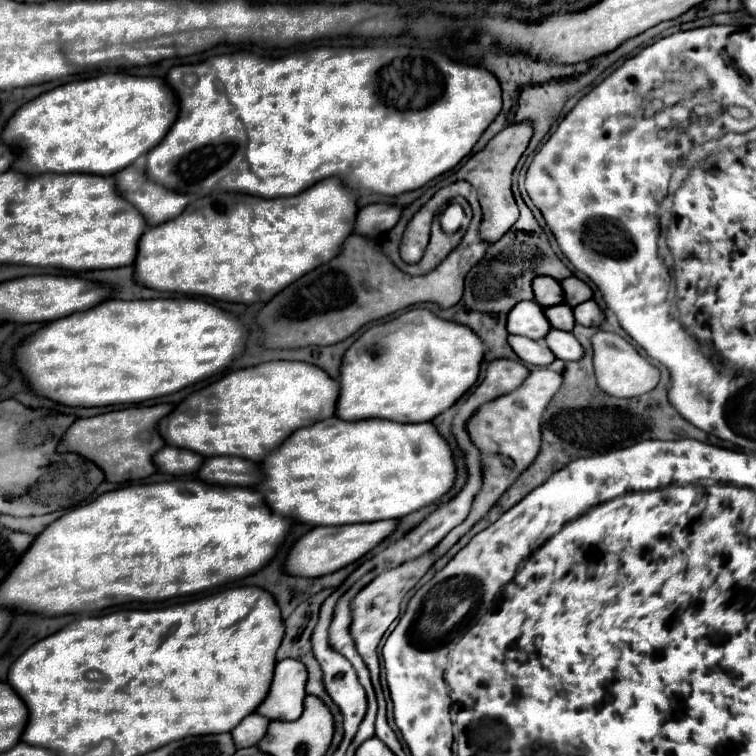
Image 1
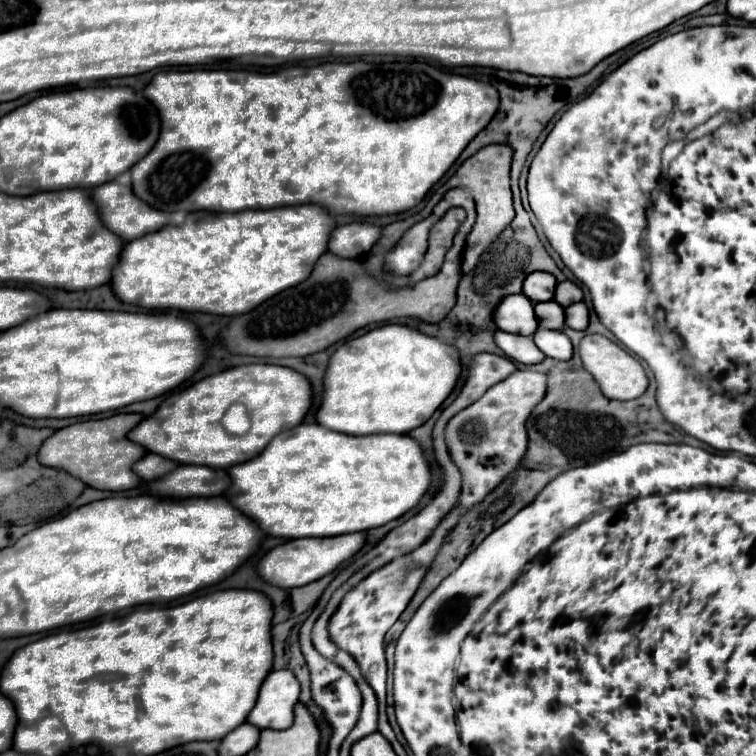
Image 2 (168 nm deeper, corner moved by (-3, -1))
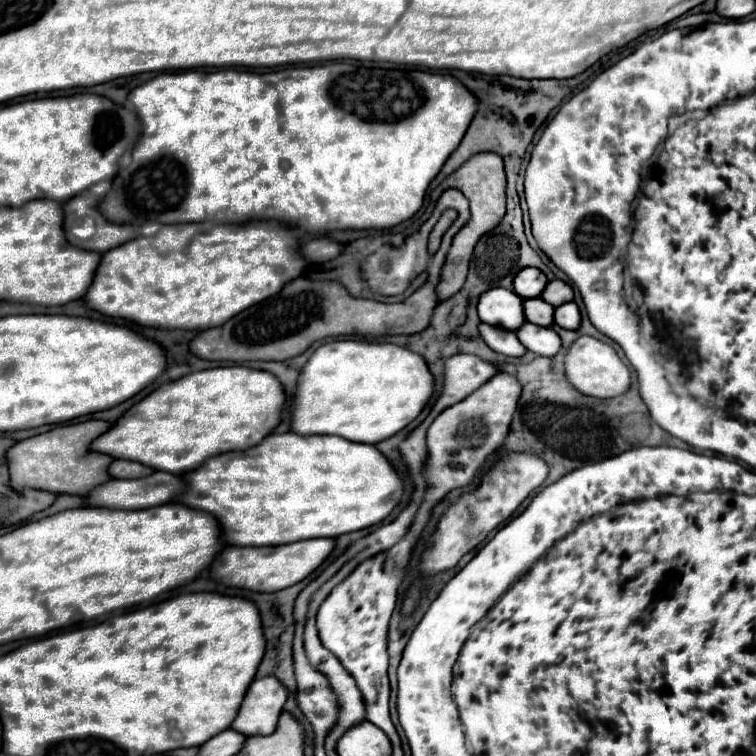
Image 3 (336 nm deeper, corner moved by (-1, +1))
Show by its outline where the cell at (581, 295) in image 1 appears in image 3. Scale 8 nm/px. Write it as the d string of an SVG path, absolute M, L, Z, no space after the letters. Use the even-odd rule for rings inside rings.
M554 279L554 281L550 281L550 283L546 285L546 289L542 291L540 297L542 297L544 301L548 301L550 305L560 307L562 303L568 303L568 301L574 299L574 291L572 291L572 287L566 285L564 281Z

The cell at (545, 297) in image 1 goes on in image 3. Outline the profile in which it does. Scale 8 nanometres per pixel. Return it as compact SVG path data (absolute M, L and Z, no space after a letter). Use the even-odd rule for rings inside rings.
M526 267L524 271L520 271L514 279L514 291L516 295L520 295L522 299L530 299L530 297L540 297L544 287L546 287L548 279L542 271L538 271L536 267Z

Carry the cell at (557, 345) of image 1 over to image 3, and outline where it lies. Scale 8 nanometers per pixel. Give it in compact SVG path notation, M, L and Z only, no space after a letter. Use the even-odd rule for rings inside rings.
M528 321L516 331L516 335L518 335L520 343L528 351L532 351L536 355L554 357L560 351L560 347L562 347L562 341L560 341L560 337L558 337L558 333L554 329L538 327L538 325L528 323Z

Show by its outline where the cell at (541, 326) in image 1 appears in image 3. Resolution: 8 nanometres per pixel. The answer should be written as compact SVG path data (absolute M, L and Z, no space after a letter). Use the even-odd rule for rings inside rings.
M490 289L480 297L478 315L484 323L504 327L508 331L518 331L524 317L524 299L520 299L514 291L508 289Z

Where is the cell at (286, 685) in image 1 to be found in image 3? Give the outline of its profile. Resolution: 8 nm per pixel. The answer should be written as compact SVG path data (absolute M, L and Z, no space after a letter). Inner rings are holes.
M274 675L256 679L240 707L232 729L250 735L270 735L276 729L276 719L280 717L284 703L288 699L288 689Z

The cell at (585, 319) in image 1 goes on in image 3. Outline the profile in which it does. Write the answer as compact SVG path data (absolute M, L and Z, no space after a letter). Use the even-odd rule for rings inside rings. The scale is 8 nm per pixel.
M574 301L564 303L556 307L554 311L554 323L558 323L564 329L578 329L580 327L580 311Z

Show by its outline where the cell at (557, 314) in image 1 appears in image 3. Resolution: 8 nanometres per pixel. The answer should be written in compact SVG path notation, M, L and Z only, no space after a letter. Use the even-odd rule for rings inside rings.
M540 297L524 301L524 315L530 323L540 327L550 327L554 323L554 307L550 303L544 303Z

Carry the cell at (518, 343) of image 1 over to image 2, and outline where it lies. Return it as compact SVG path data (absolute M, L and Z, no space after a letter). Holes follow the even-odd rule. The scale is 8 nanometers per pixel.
M504 331L494 333L494 343L504 351L504 355L512 361L518 363L540 363L544 359L544 353L534 345L532 337L522 337L522 335L512 335Z

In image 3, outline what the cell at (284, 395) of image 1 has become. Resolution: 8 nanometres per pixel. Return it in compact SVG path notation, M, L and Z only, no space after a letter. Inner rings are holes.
M240 365L206 369L206 371L190 373L178 381L166 383L156 391L152 391L148 397L144 397L140 403L128 409L110 427L108 433L100 435L100 439L96 439L92 447L96 451L110 453L114 459L132 459L156 471L164 469L168 473L182 475L194 471L196 467L200 467L200 463L206 463L210 457L222 455L224 451L244 451L260 443L280 425L284 403L286 403L284 387L276 379L276 375L268 371L258 371Z

